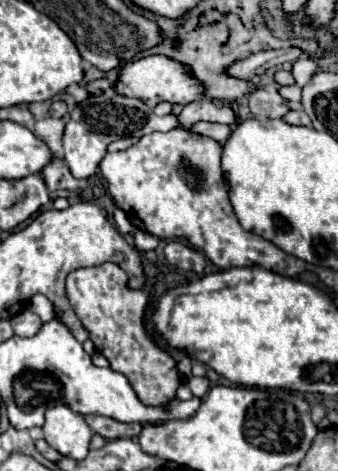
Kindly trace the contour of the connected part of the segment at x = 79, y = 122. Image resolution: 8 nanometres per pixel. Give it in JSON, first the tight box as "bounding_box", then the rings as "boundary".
{"bounding_box":[62,90,180,178],"boundary":[[[108,90],[108,92],[102,92],[98,96],[96,94],[88,96],[84,102],[76,104],[76,108],[70,112],[70,120],[64,128],[64,138],[62,138],[64,160],[66,160],[74,178],[90,178],[98,170],[98,164],[106,154],[106,146],[112,140],[126,136],[126,132],[134,134],[136,138],[142,138],[144,134],[150,134],[156,130],[168,132],[172,128],[180,128],[174,114],[156,116],[152,112],[152,108],[148,108],[146,104],[144,104],[144,110],[140,112],[138,106],[132,102],[134,100],[128,100],[128,98],[118,96],[116,92]]]}

